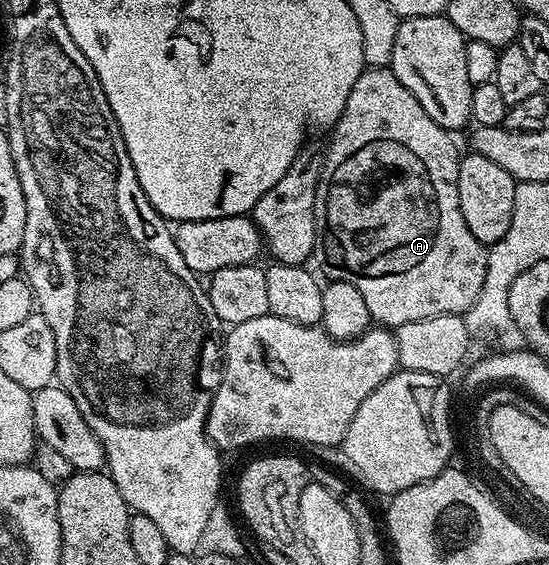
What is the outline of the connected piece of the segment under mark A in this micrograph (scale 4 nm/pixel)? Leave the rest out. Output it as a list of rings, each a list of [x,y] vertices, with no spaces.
[[[373,66],[363,70],[352,92],[348,95],[348,103],[344,103],[344,111],[338,122],[332,126],[330,146],[325,146],[322,158],[322,178],[318,180],[321,190],[316,199],[314,218],[316,219],[316,231],[319,238],[316,246],[316,261],[322,264],[325,275],[332,281],[352,283],[360,291],[370,312],[371,322],[382,327],[397,327],[404,323],[412,323],[416,319],[432,319],[436,315],[448,315],[456,313],[465,315],[468,307],[476,303],[476,295],[480,295],[480,287],[484,287],[484,275],[486,274],[487,246],[481,245],[468,231],[468,223],[464,223],[464,211],[460,211],[460,195],[458,194],[458,162],[460,152],[454,146],[451,134],[444,127],[440,127],[416,103],[416,95],[410,91],[398,79],[393,72],[385,66]]]

